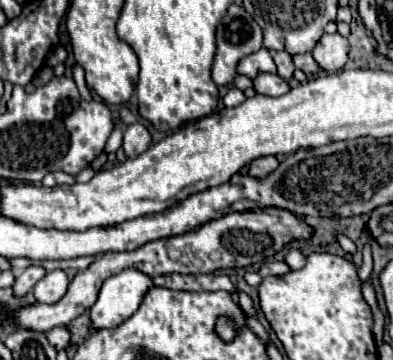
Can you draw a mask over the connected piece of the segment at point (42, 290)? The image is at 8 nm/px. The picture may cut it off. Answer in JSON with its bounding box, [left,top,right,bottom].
[33,270,69,304]

